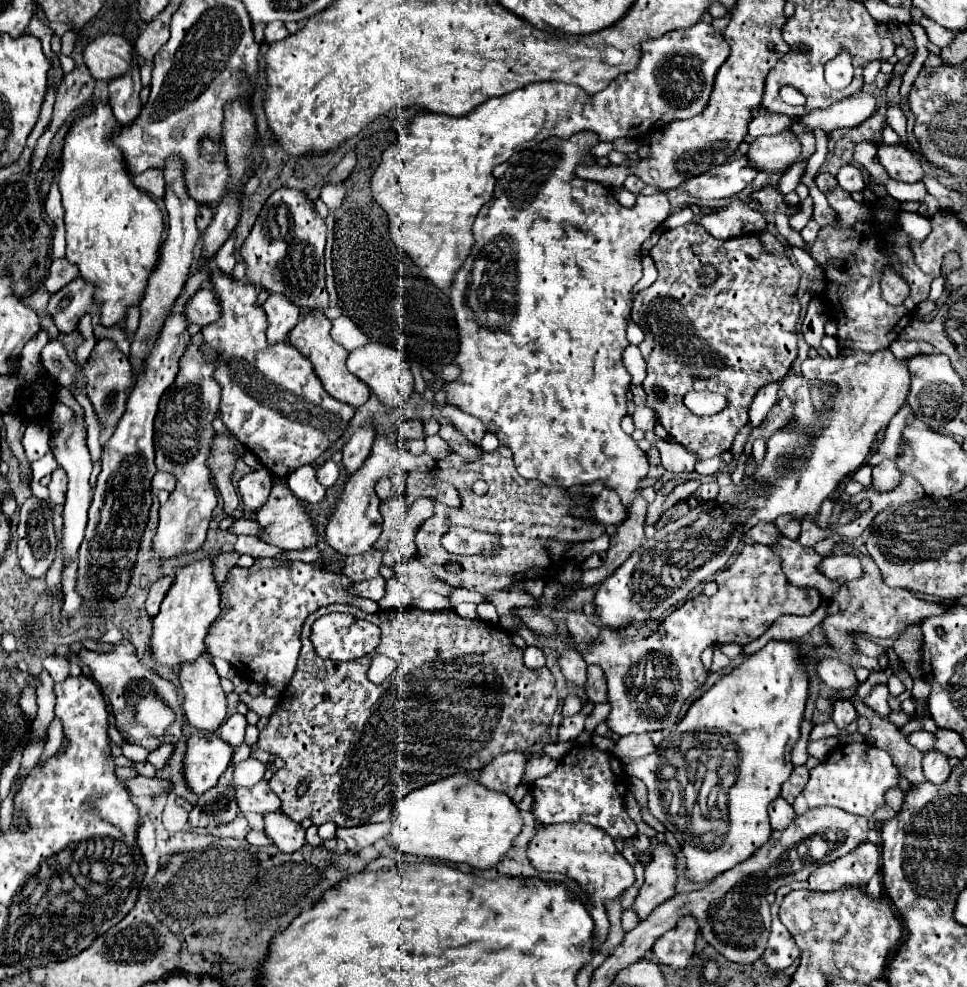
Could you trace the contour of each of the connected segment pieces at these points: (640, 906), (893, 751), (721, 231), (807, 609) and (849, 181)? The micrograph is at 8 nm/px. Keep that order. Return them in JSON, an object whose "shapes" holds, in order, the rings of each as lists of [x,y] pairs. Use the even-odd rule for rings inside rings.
{"shapes":[[[[657,843],[653,859],[645,865],[645,881],[635,897],[633,909],[645,919],[659,903],[671,899],[677,891],[677,857],[667,843]]],[[[851,699],[855,703],[855,709],[859,715],[867,717],[873,725],[873,729],[867,733],[867,739],[873,739],[873,745],[879,749],[885,749],[893,763],[897,765],[897,769],[901,771],[903,777],[907,777],[909,783],[919,785],[925,783],[925,775],[921,769],[921,761],[923,761],[923,753],[919,749],[915,749],[913,745],[907,743],[907,737],[893,725],[889,723],[885,717],[875,715],[869,707],[865,707],[863,701],[859,699]]],[[[735,203],[723,209],[717,209],[701,219],[701,225],[717,239],[729,239],[737,235],[751,235],[765,229],[767,219],[761,211]]],[[[745,545],[735,559],[735,563],[723,571],[719,571],[719,591],[713,597],[697,595],[683,605],[679,605],[675,611],[671,611],[671,617],[663,621],[663,627],[659,627],[659,633],[643,639],[643,641],[625,641],[619,635],[601,629],[601,635],[597,643],[591,647],[591,651],[583,653],[583,659],[587,663],[597,663],[605,671],[607,679],[607,689],[609,689],[609,703],[611,703],[611,713],[607,717],[609,729],[619,733],[619,735],[629,735],[629,733],[645,733],[645,731],[657,731],[657,729],[673,729],[681,705],[691,693],[705,683],[707,679],[707,669],[701,663],[701,653],[711,647],[711,645],[721,645],[721,643],[751,643],[759,639],[775,621],[777,617],[785,613],[795,613],[795,615],[811,615],[815,609],[821,605],[821,595],[817,589],[801,589],[791,585],[779,565],[777,555],[765,547],[765,545]]],[[[853,165],[841,167],[839,173],[837,173],[837,181],[839,181],[839,187],[843,187],[847,193],[865,189],[865,179],[863,179],[861,171],[857,167],[853,167]]]]}

